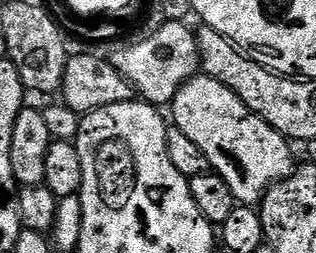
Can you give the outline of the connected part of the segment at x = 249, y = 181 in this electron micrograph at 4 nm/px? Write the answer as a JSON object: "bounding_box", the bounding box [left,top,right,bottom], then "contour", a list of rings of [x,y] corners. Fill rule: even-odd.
{"bounding_box":[171,74,295,205],"contour":[[[204,74],[190,78],[175,94],[171,111],[172,123],[203,150],[210,169],[231,186],[238,205],[260,205],[267,188],[293,175],[295,163],[290,141],[267,126],[263,118],[256,116],[231,89],[215,78]]]}

